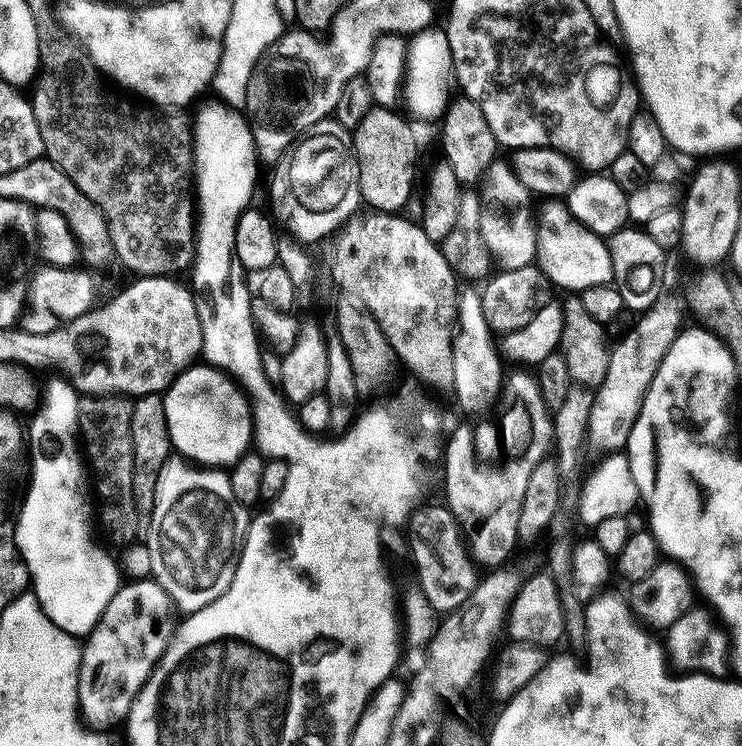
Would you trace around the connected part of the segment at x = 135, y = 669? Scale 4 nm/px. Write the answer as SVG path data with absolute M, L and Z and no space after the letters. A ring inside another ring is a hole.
M156 579L121 583L80 650L80 714L93 729L104 730L107 724L116 724L119 720L121 723L127 717L134 698L176 633L177 623L176 604Z

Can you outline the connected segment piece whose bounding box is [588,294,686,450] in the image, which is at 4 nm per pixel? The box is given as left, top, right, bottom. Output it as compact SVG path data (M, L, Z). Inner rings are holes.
M661 294L645 312L639 313L636 325L615 342L609 354L609 369L605 380L596 391L596 400L590 410L588 436L591 443L596 443L604 450L620 450L628 443L628 435L632 429L636 415L640 412L640 403L644 400L644 391L650 382L662 358L670 350L685 327L686 305L679 295Z

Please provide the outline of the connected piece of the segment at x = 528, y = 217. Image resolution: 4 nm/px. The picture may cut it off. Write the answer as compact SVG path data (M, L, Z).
M507 159L492 161L488 173L482 181L484 193L479 193L480 229L482 242L490 250L493 261L503 270L527 268L533 263L536 250L537 217L532 216L534 197L531 190L524 186L515 169Z

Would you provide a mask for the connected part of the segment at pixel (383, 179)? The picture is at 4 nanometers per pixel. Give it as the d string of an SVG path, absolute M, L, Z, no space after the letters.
M373 106L370 114L366 114L366 118L362 118L362 122L358 122L358 126L351 133L352 152L358 162L361 201L369 209L393 214L407 209L409 200L414 196L412 183L416 180L416 132L398 113L399 111L390 108Z

